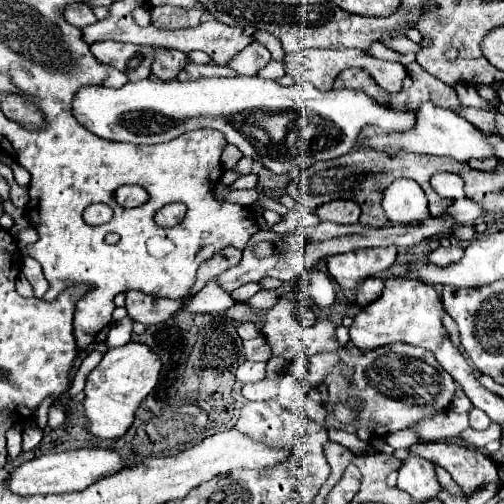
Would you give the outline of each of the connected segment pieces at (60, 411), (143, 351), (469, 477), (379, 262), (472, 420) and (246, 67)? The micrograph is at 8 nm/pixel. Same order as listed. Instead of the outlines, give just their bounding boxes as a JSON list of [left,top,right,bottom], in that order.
[[49,404,67,428],[83,342,161,438],[409,440,499,496],[327,248,397,290],[469,408,491,430],[227,42,271,76]]

